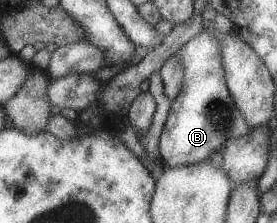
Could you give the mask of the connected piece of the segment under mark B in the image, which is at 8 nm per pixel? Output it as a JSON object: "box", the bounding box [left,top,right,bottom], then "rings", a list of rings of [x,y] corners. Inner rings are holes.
{"box":[159,30,251,169],"rings":[[[203,30],[185,43],[177,57],[185,69],[183,87],[172,100],[171,109],[159,139],[159,157],[169,169],[195,165],[211,159],[213,153],[222,153],[228,139],[237,139],[251,131],[247,119],[237,109],[226,84],[221,43],[211,31]]]}

